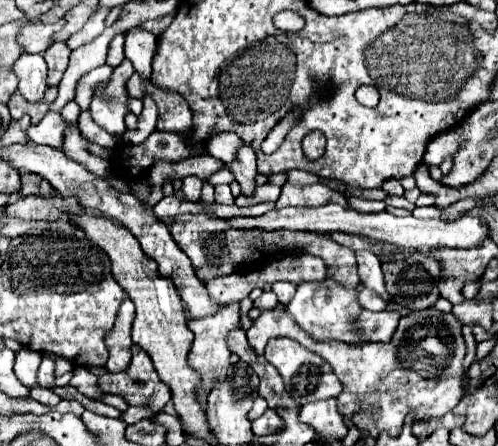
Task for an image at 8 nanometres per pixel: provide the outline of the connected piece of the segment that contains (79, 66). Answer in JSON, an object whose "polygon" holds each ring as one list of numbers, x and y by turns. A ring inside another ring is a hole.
{"polygon":[[114,24,114,26,106,28,96,40,92,40,92,42,88,42,88,44,76,48,76,50,72,50,72,54,70,54,70,64,68,64,68,68,66,68,62,80,60,80,60,86,58,86,58,90,60,90,60,92,58,92,58,98,56,98,54,104,50,106,52,110,62,110,70,100,74,100,76,80,78,80,82,74,86,74,86,72,90,72,90,70,94,70,94,68,106,64,106,50,108,50,110,40,112,40,118,32,126,32,126,30,128,30,128,28,116,28,116,24]]}

